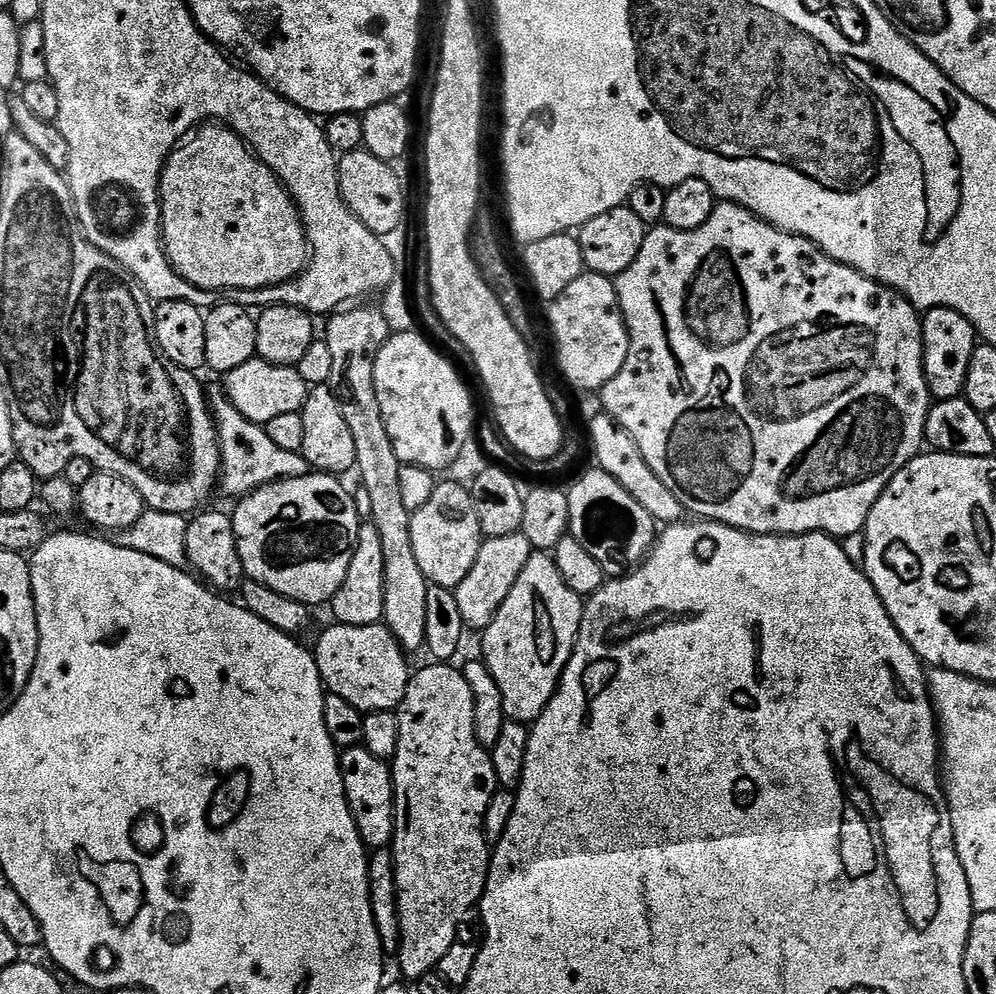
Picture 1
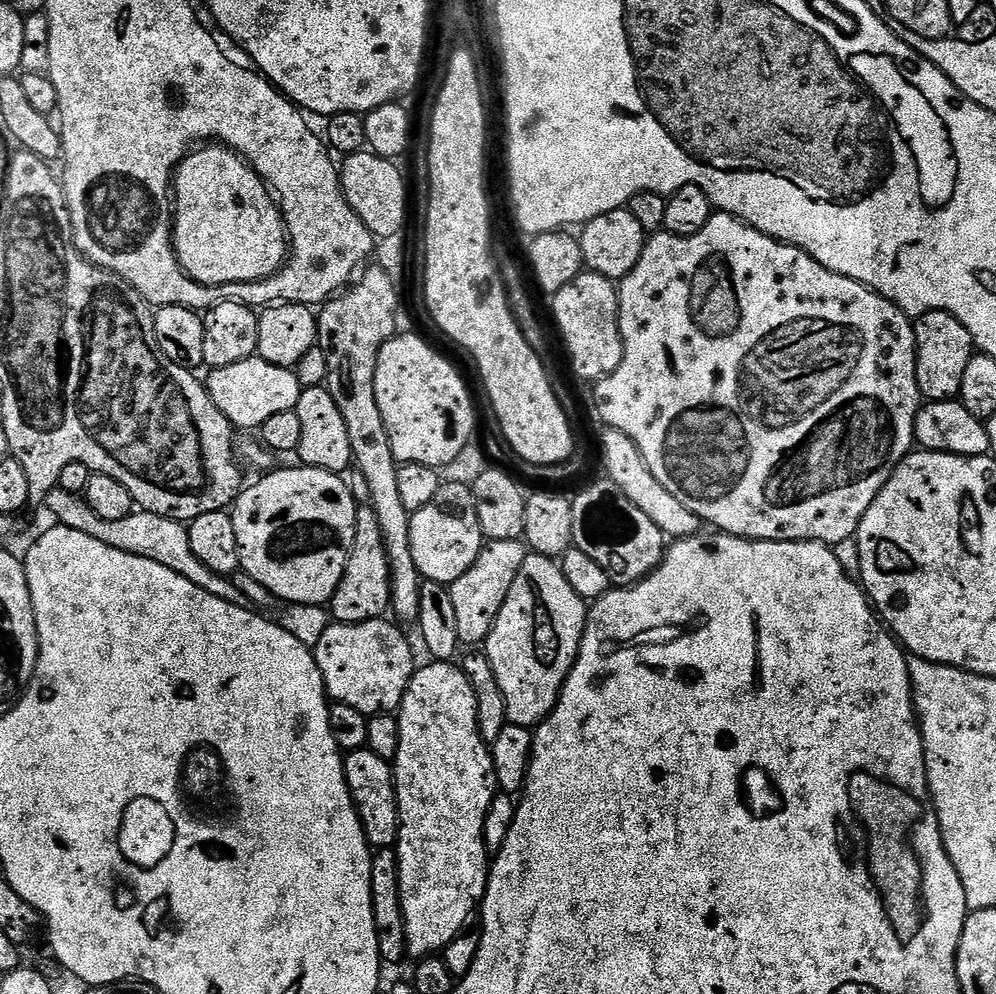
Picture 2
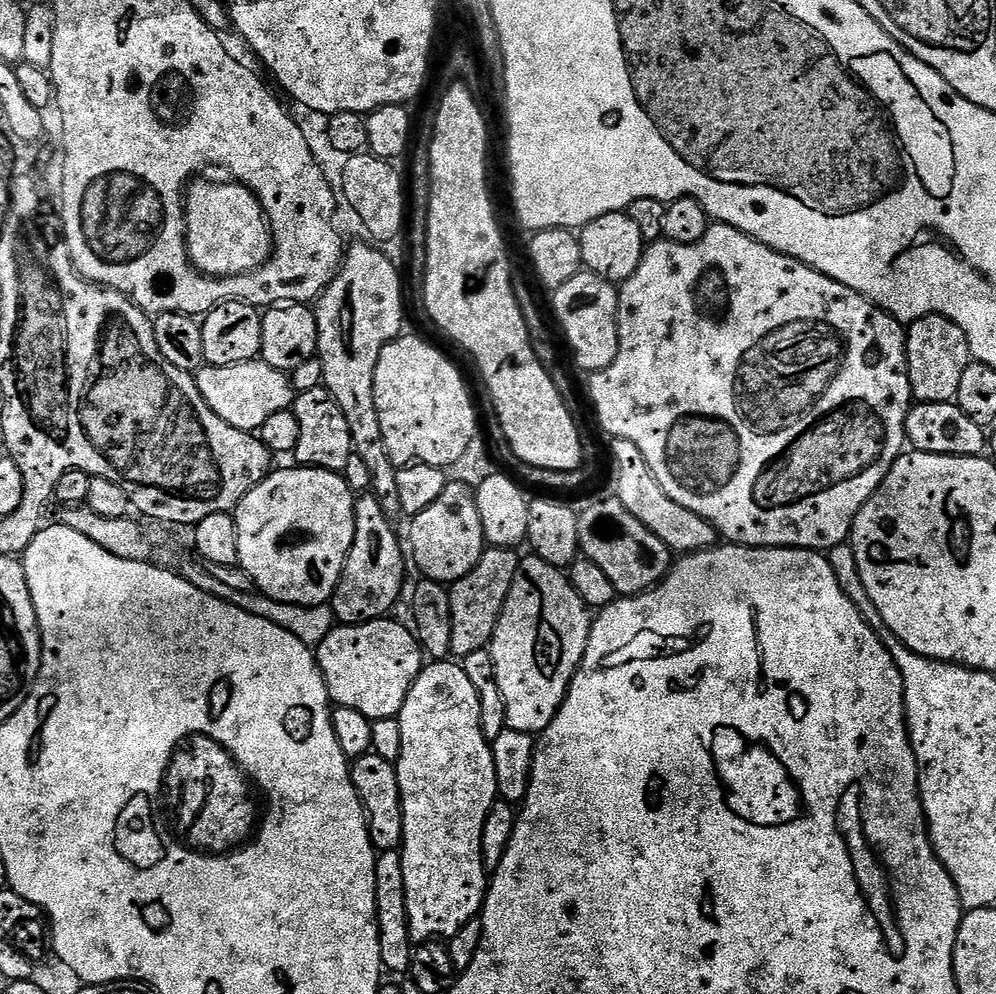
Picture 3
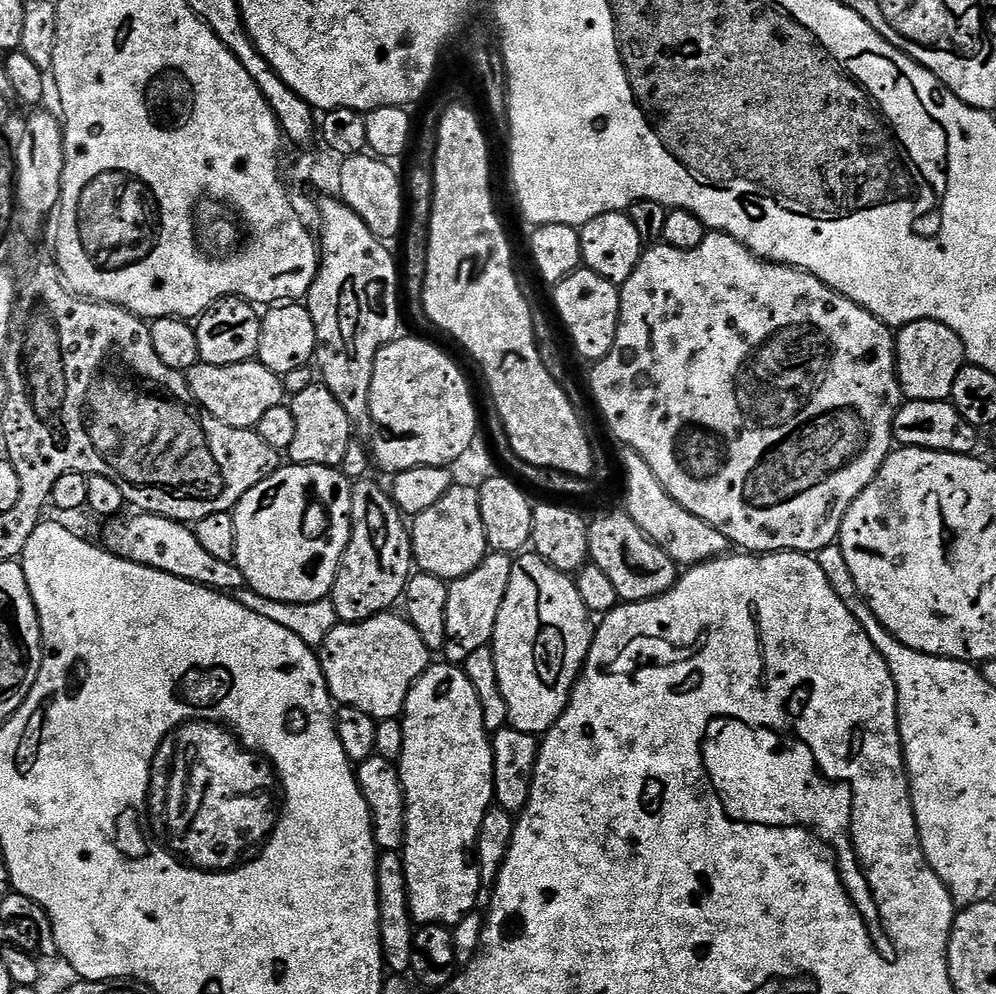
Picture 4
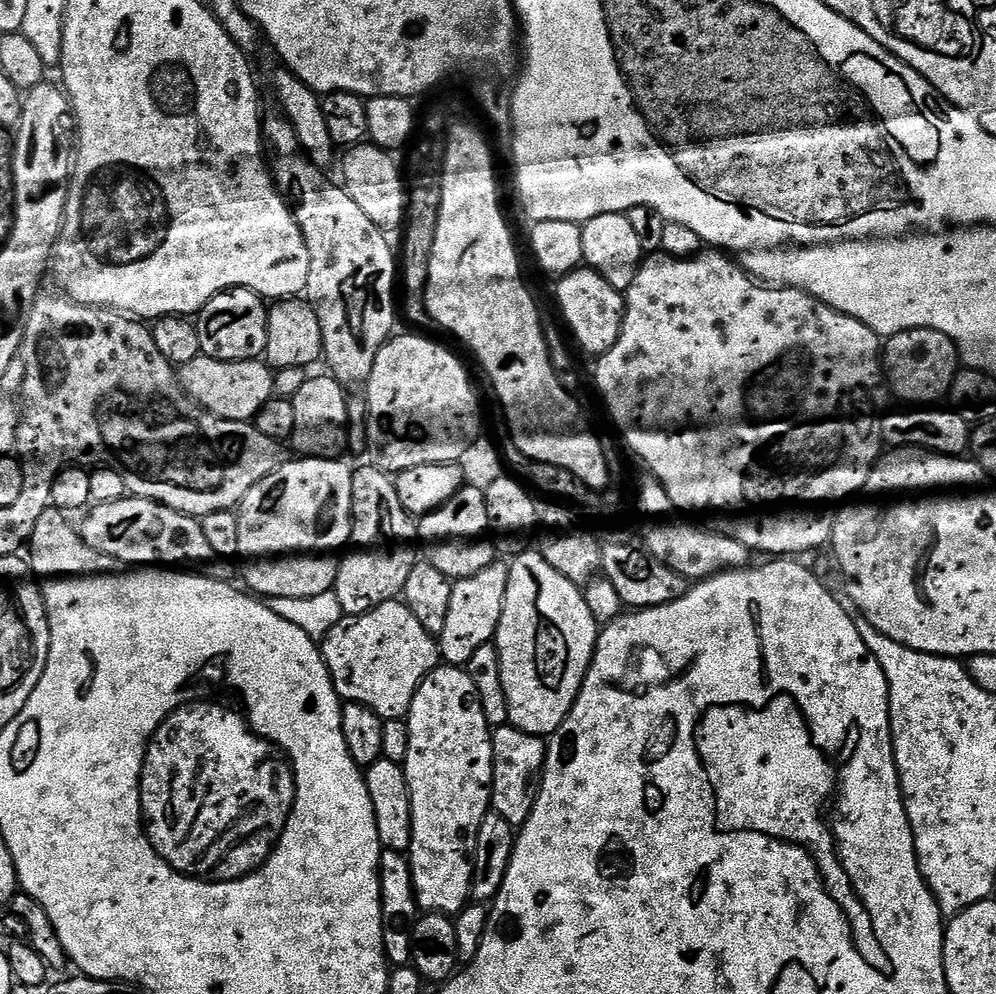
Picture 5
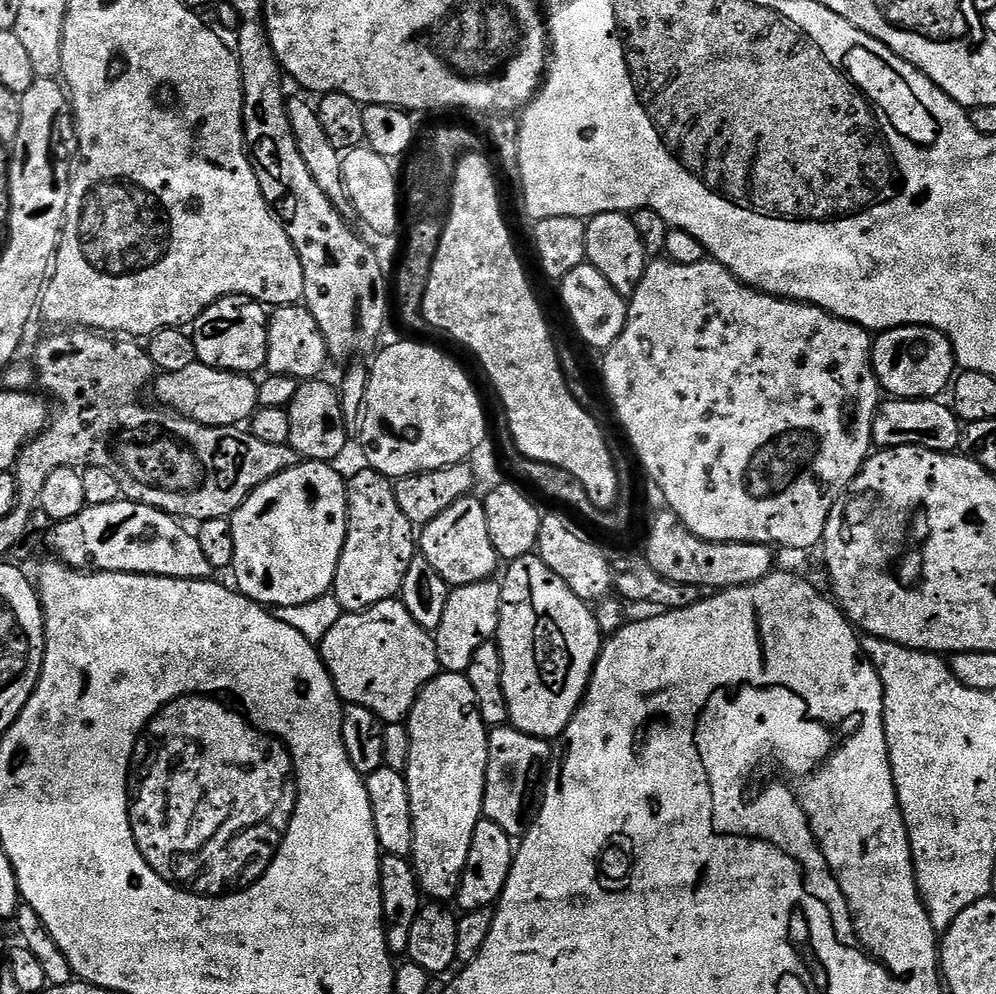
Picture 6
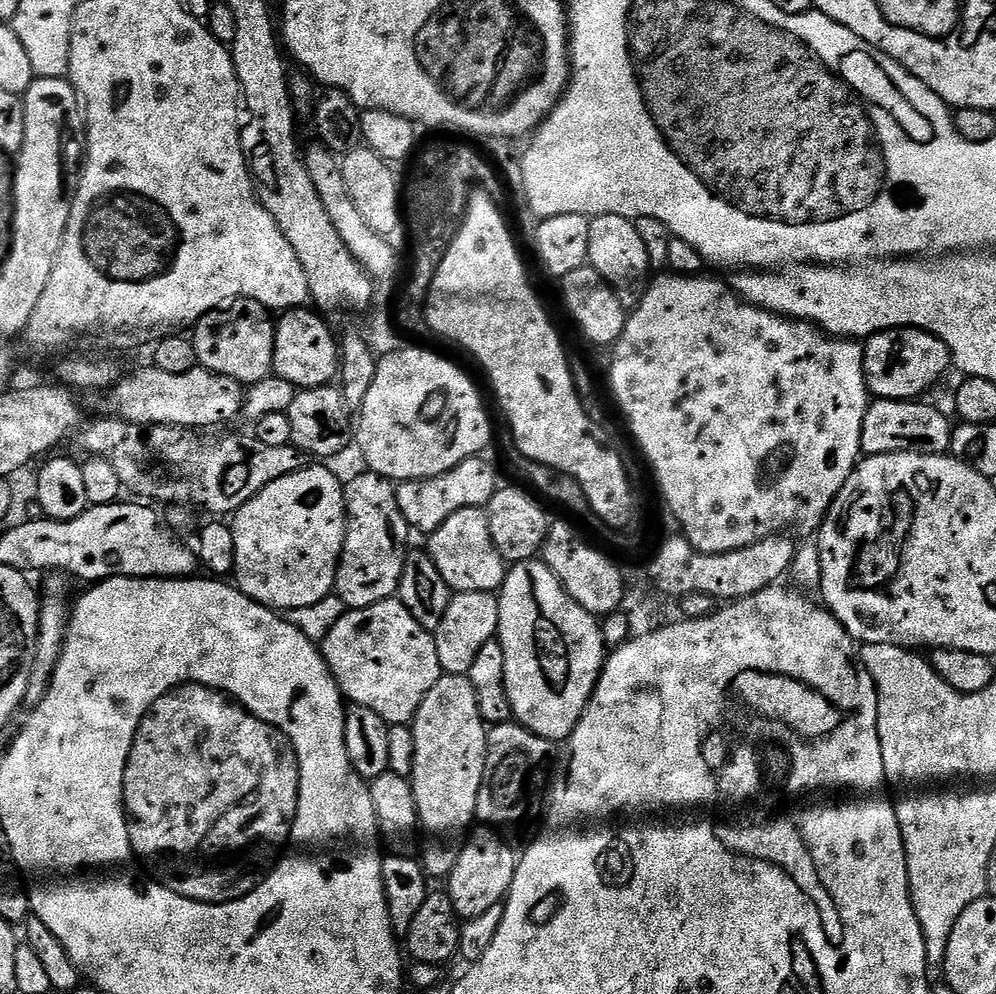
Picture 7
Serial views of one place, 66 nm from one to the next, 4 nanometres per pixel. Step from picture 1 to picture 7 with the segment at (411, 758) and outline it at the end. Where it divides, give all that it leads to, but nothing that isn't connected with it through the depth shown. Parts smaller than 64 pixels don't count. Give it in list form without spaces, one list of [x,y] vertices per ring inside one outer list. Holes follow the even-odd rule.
[[[441,675],[434,690],[430,690],[422,706],[418,706],[418,714],[413,718],[410,727],[414,734],[414,770],[410,777],[414,790],[414,802],[423,835],[425,832],[429,836],[429,840],[425,844],[423,841],[422,844],[422,852],[424,848],[422,863],[429,877],[446,878],[454,870],[454,862],[458,862],[461,844],[465,839],[464,831],[476,820],[478,790],[482,786],[488,753],[489,729],[480,717],[478,698],[467,676]]]

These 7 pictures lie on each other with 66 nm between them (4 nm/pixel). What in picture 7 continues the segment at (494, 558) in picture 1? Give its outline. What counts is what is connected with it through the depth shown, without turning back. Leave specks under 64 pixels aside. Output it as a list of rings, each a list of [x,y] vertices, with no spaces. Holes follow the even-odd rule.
[[[457,592],[453,595],[442,622],[434,633],[438,646],[441,673],[450,676],[467,676],[478,650],[486,642],[497,639],[502,628],[502,604],[496,592]]]

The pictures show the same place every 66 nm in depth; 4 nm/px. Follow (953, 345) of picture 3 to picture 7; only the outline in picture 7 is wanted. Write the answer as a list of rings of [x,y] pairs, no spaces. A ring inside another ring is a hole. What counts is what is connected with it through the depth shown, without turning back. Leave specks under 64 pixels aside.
[[[883,328],[863,341],[864,378],[869,393],[878,400],[916,400],[928,392],[953,367],[952,355],[934,334],[921,328]]]

